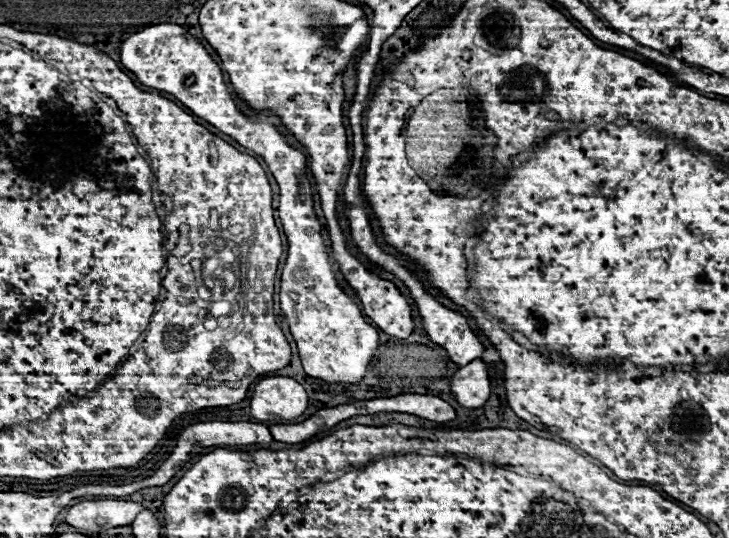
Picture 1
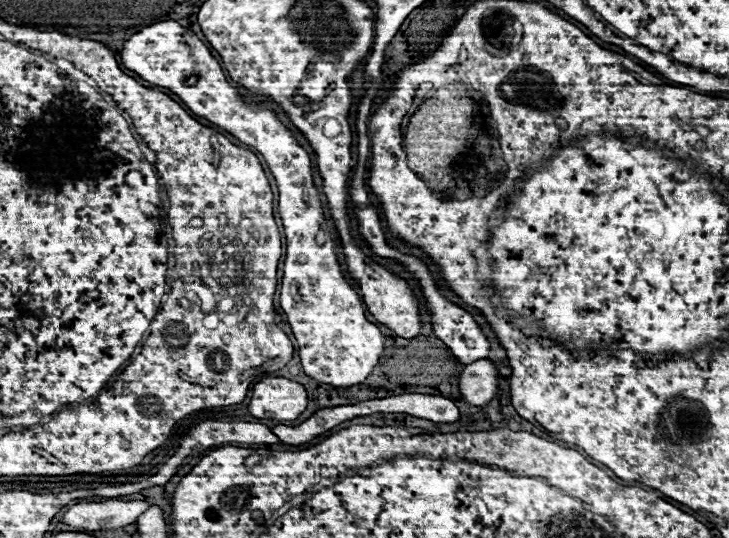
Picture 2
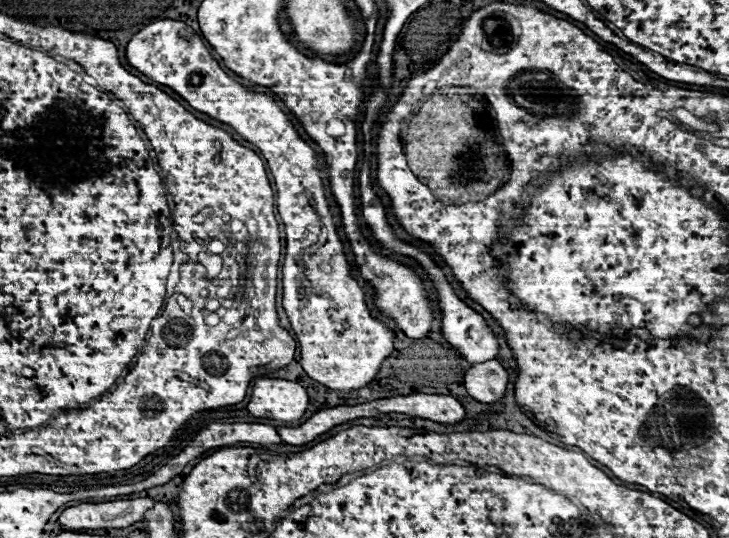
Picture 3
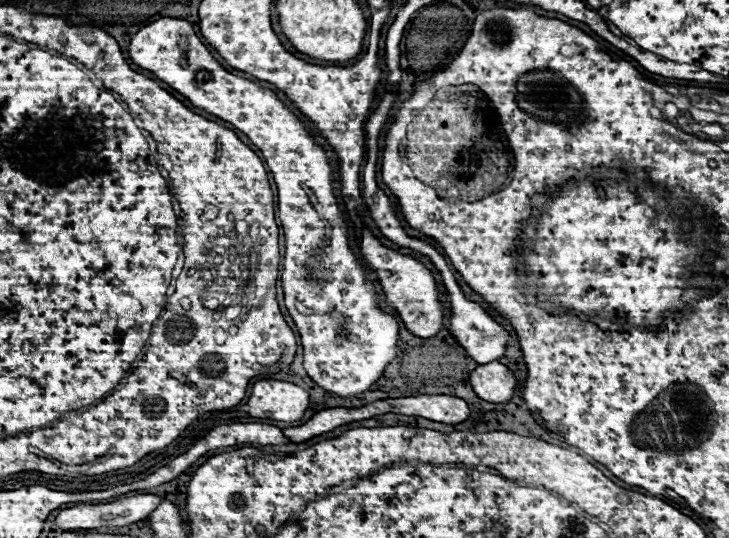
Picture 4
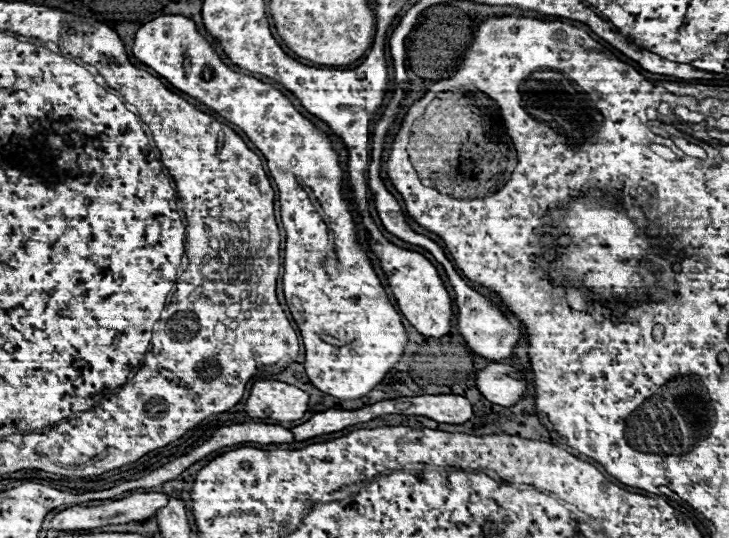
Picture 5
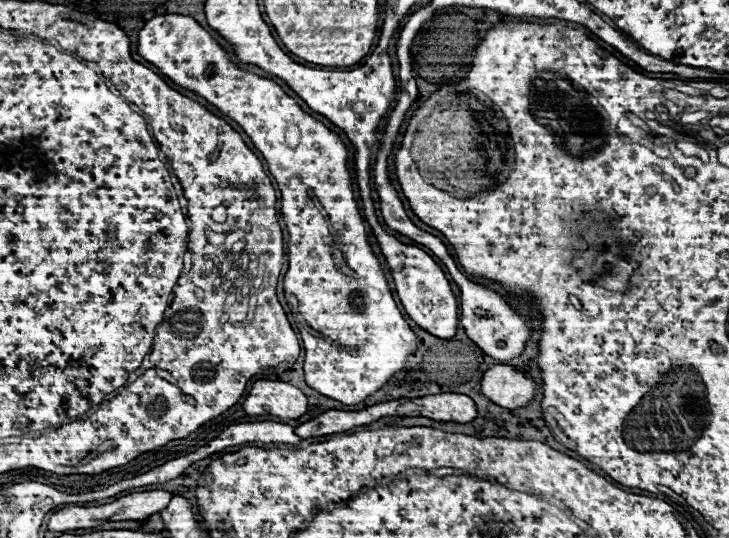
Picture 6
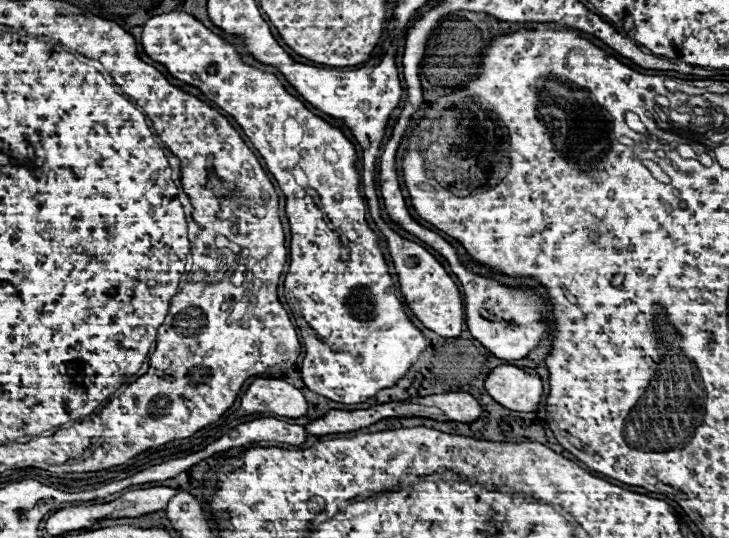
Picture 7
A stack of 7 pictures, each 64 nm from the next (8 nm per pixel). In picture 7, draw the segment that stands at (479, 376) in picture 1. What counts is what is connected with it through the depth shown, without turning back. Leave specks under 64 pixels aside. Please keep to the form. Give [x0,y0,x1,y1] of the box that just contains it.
[486,366,542,412]

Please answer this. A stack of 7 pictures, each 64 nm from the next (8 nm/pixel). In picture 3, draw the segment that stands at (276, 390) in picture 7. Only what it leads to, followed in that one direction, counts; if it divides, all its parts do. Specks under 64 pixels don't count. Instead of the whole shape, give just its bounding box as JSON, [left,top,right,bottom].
[246,378,308,422]

